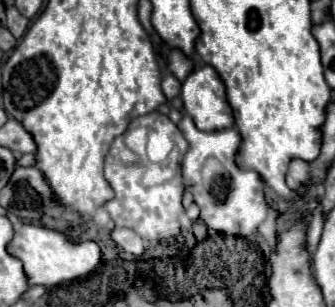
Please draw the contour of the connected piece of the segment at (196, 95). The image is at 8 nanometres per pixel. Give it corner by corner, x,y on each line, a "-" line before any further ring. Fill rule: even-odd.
211,66
195,68
181,86
185,112
193,118
199,130
223,130
233,126
225,86

